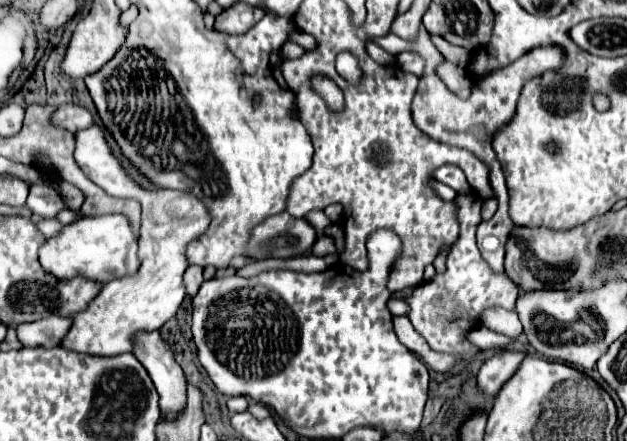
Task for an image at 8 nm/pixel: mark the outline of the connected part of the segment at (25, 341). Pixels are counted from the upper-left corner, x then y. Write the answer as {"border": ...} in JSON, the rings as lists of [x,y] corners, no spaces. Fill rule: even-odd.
{"border":[[[51,314],[49,318],[29,322],[29,324],[19,324],[17,330],[17,340],[23,344],[23,348],[53,348],[59,346],[63,336],[67,334],[71,326],[71,318],[61,318],[57,314]]]}

